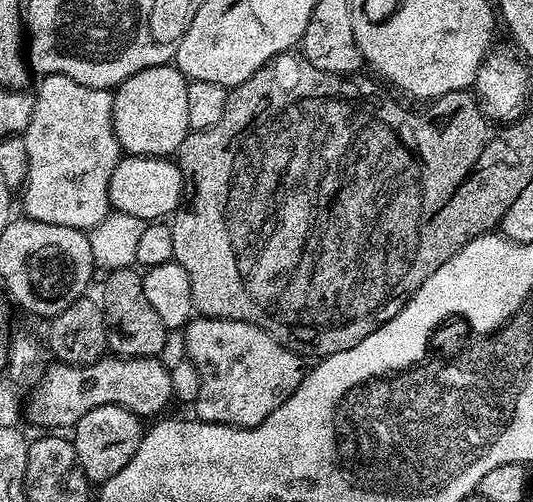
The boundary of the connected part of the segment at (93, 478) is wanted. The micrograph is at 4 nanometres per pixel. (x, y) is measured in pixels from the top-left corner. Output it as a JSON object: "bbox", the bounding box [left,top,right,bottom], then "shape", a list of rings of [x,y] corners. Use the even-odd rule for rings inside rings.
{"bbox":[71,405,143,484],"shape":[[[99,405],[99,409],[91,409],[91,413],[83,413],[79,422],[71,428],[73,448],[77,454],[77,463],[89,479],[90,484],[106,483],[131,457],[135,457],[135,449],[139,449],[143,434],[142,420],[119,405]]]}

